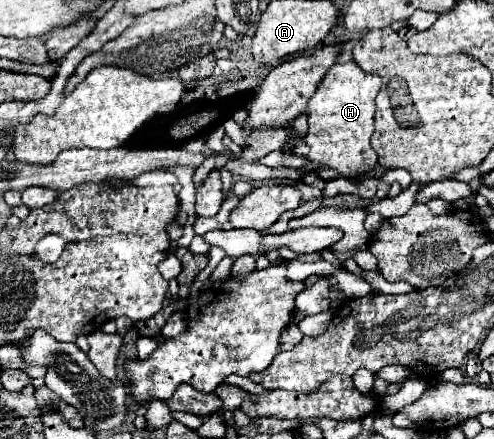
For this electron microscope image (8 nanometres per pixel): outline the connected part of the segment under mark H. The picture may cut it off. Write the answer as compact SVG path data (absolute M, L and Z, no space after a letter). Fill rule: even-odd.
M355 60L333 64L319 82L313 98L307 104L309 156L313 168L329 166L339 172L339 178L361 178L377 164L377 154L371 148L371 134L375 130L375 96L381 88L377 74L363 72Z

